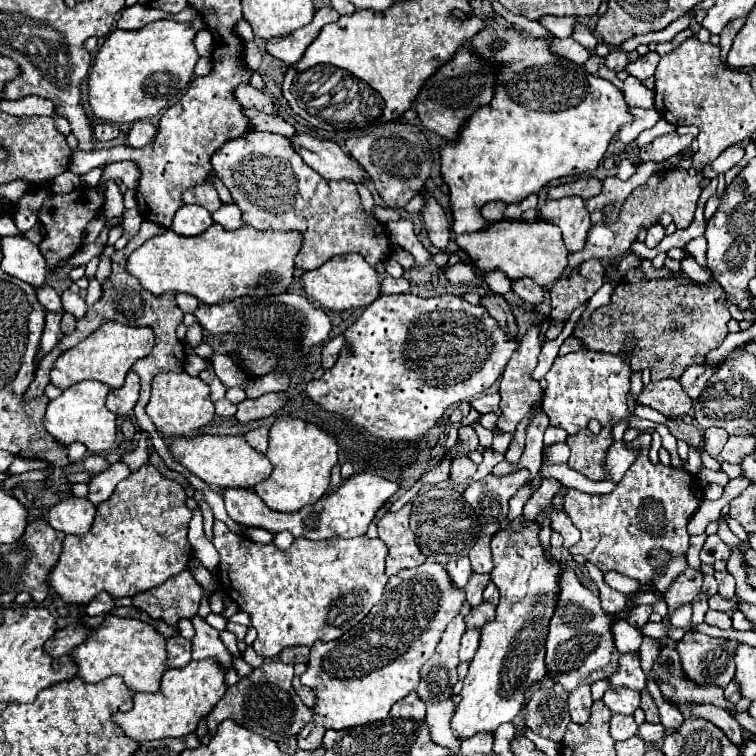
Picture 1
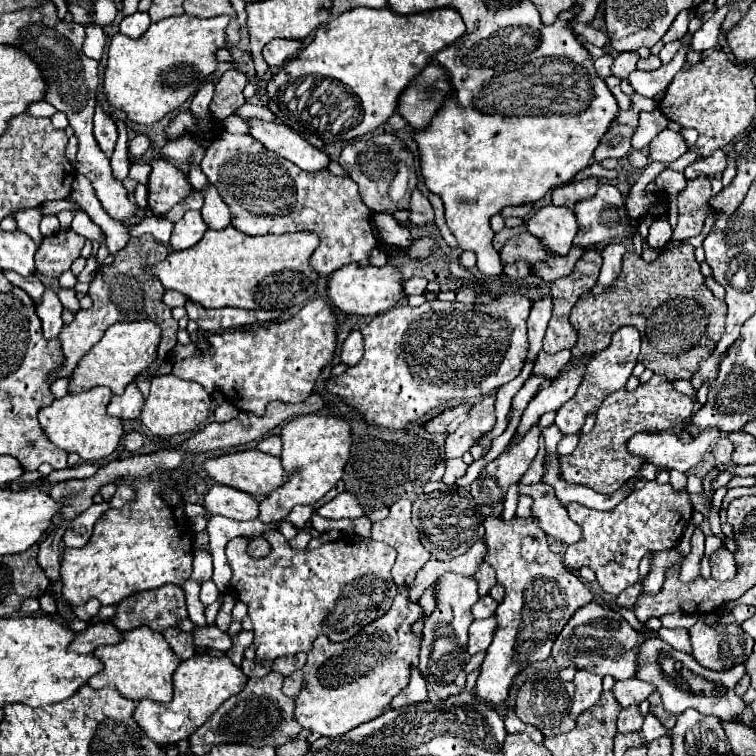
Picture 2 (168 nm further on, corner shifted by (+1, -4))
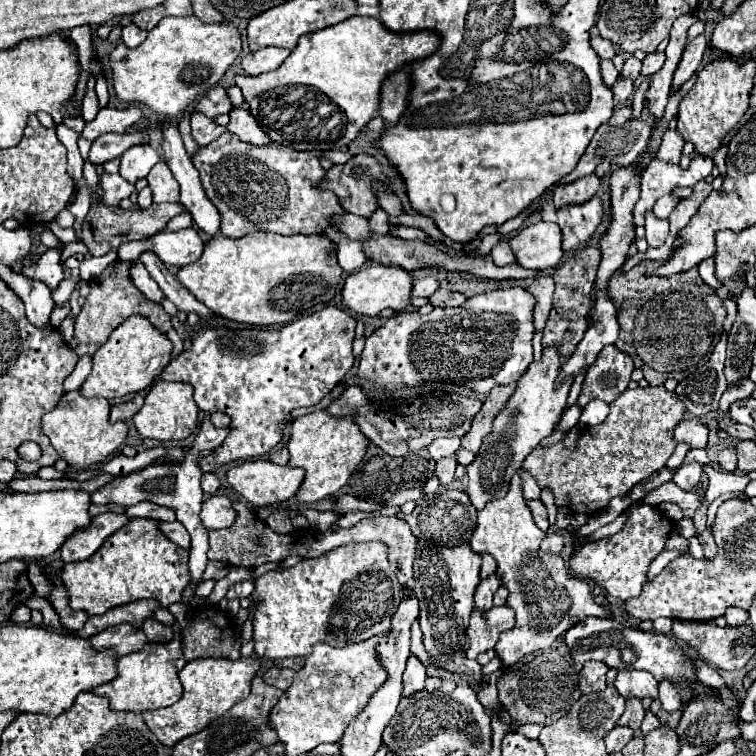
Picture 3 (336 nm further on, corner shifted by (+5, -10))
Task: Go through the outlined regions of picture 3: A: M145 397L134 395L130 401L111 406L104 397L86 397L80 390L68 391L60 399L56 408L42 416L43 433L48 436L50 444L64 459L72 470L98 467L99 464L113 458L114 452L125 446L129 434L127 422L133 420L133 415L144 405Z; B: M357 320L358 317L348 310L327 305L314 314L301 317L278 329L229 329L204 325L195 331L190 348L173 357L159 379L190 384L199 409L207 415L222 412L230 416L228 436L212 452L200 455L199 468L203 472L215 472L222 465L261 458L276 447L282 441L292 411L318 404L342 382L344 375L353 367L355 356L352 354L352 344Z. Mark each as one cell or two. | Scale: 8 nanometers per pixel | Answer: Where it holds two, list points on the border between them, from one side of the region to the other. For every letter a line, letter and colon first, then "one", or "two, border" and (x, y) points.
A: two, border (111, 406), (108, 418), (111, 421), (124, 420), (126, 422)
B: one

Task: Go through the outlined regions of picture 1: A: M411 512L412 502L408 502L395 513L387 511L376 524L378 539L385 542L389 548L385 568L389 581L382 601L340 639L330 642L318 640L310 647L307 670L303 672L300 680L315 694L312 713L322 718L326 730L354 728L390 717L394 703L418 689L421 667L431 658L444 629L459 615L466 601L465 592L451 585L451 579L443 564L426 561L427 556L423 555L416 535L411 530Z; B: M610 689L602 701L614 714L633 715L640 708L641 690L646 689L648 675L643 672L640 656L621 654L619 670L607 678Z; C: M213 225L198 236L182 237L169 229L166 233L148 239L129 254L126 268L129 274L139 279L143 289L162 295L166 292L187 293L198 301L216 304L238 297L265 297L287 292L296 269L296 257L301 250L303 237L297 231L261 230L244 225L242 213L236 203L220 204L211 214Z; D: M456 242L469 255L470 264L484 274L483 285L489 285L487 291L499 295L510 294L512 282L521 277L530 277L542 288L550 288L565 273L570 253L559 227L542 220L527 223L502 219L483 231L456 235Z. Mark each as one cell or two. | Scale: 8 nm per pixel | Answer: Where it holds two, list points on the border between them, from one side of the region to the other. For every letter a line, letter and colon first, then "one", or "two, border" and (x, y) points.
A: two, border (426, 562), (412, 568), (404, 568), (389, 577)
B: two, border (610, 688), (622, 685), (634, 688), (639, 692)
C: two, border (214, 222), (218, 222), (227, 230), (237, 228), (241, 224), (243, 225)
D: two, border (484, 274), (489, 270), (499, 269), (511, 282)

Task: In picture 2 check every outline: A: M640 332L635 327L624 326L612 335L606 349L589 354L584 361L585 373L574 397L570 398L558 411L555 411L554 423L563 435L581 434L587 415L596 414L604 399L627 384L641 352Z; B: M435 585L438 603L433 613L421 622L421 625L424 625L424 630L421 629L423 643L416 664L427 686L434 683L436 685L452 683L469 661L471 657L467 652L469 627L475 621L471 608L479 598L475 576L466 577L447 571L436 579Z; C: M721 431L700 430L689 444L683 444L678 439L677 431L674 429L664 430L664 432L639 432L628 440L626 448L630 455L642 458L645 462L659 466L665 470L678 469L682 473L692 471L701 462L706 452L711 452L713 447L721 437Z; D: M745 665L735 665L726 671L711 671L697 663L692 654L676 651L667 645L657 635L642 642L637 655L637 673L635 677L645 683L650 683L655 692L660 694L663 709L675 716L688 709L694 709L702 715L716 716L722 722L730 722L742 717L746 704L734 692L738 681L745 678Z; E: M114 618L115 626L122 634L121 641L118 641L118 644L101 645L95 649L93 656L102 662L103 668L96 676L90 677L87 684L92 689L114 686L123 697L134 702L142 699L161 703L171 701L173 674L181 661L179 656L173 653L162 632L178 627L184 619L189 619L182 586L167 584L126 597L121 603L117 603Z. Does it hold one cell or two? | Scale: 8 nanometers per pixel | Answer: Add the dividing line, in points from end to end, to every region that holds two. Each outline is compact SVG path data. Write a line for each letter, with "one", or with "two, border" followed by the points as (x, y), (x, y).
A: one
B: one
C: one
D: one
E: two, border (121, 632), (141, 625), (161, 632)

